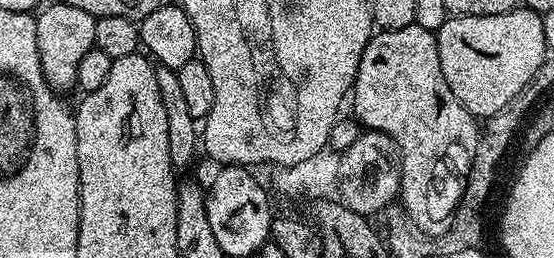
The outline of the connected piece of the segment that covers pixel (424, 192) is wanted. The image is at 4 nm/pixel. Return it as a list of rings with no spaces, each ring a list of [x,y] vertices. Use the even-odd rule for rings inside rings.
[[[416,25],[404,27],[403,29],[395,29],[394,31],[378,30],[373,38],[369,40],[367,49],[363,49],[363,57],[359,61],[359,69],[357,70],[352,93],[352,114],[355,116],[357,122],[361,124],[362,128],[370,131],[382,131],[395,145],[396,154],[397,152],[401,154],[397,154],[399,156],[401,170],[399,194],[401,207],[404,208],[409,219],[414,222],[423,233],[429,236],[443,234],[447,228],[447,224],[452,220],[453,214],[457,211],[459,201],[465,192],[465,178],[469,175],[469,167],[473,164],[473,152],[477,146],[479,123],[475,116],[459,101],[459,97],[455,97],[455,93],[451,93],[451,85],[447,85],[447,81],[443,77],[443,69],[439,65],[439,49],[437,48],[436,34]]]

